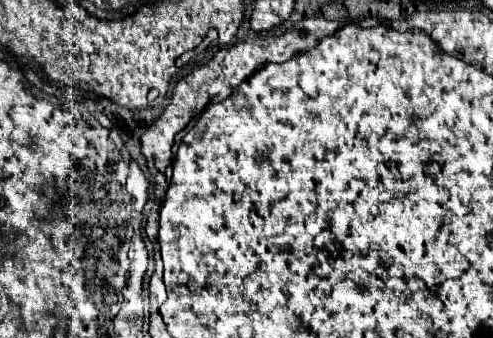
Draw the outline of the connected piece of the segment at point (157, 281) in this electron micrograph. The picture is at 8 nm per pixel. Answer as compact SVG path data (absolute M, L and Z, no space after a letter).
M161 267L153 273L153 277L151 277L151 283L149 283L149 291L151 291L151 303L153 303L153 307L157 307L157 305L161 305L163 301L165 301L165 287L163 287L163 281L161 281Z

